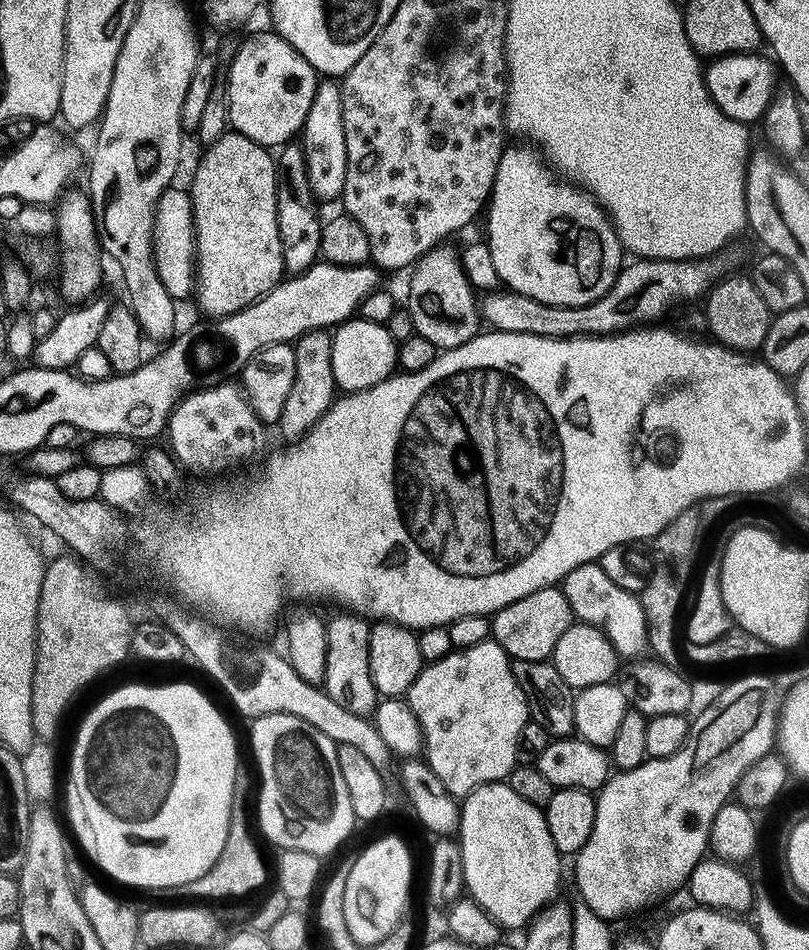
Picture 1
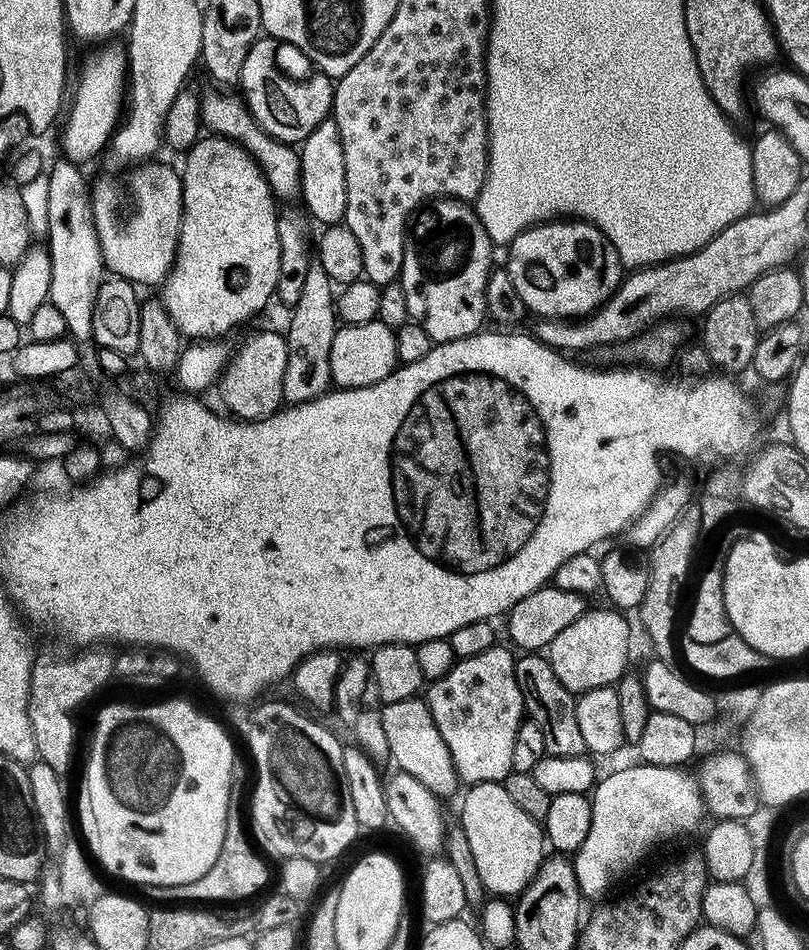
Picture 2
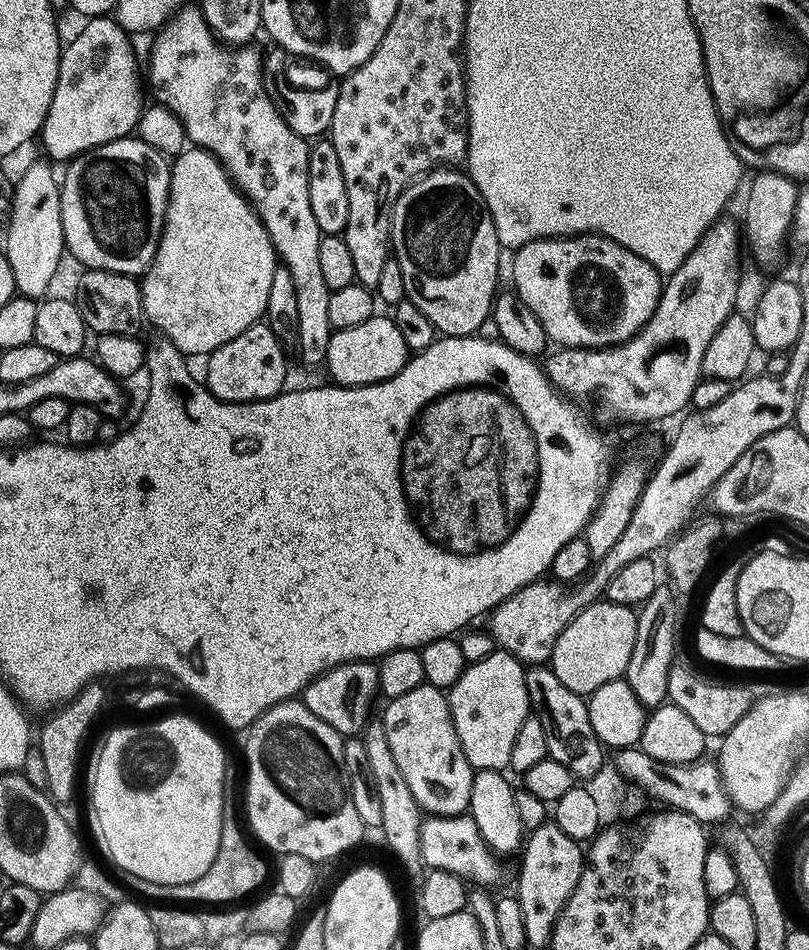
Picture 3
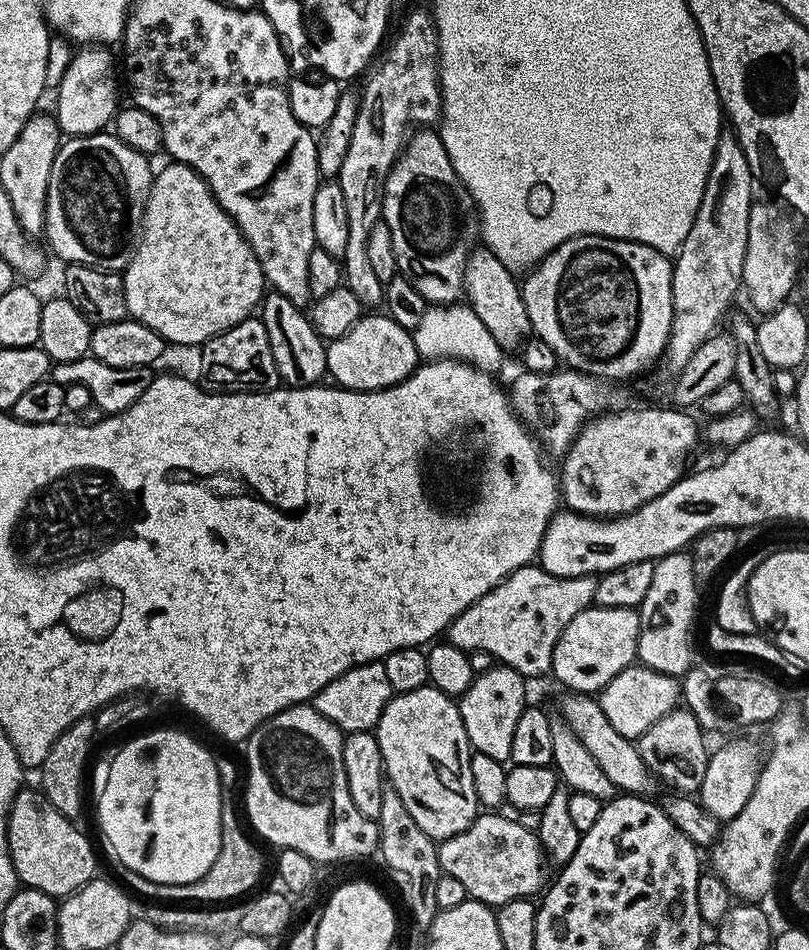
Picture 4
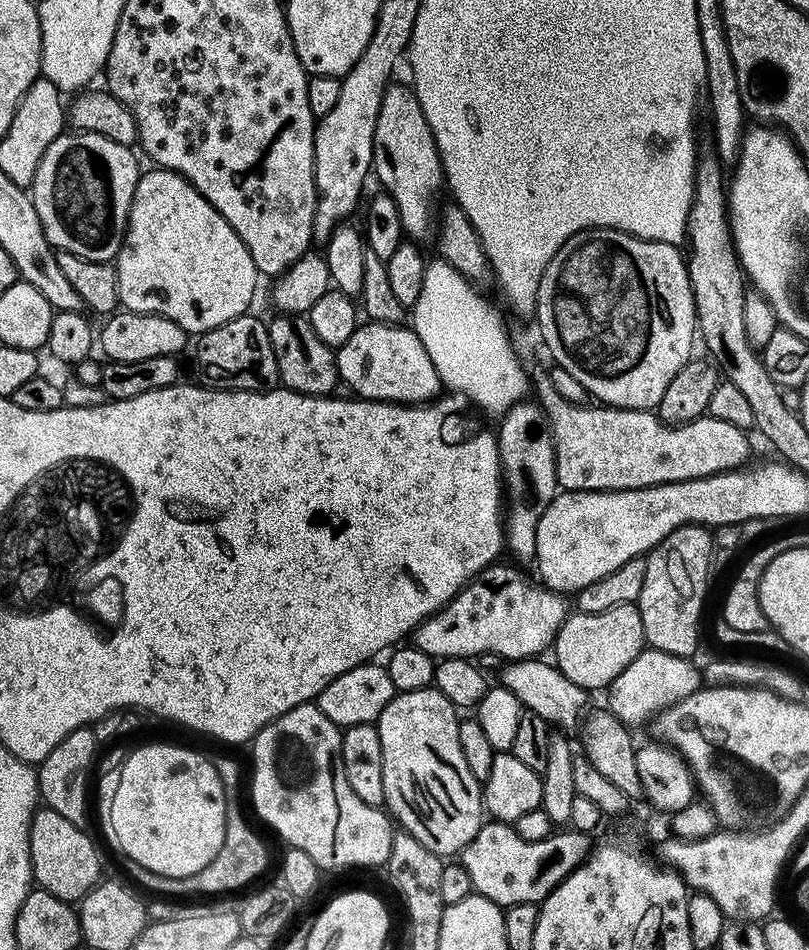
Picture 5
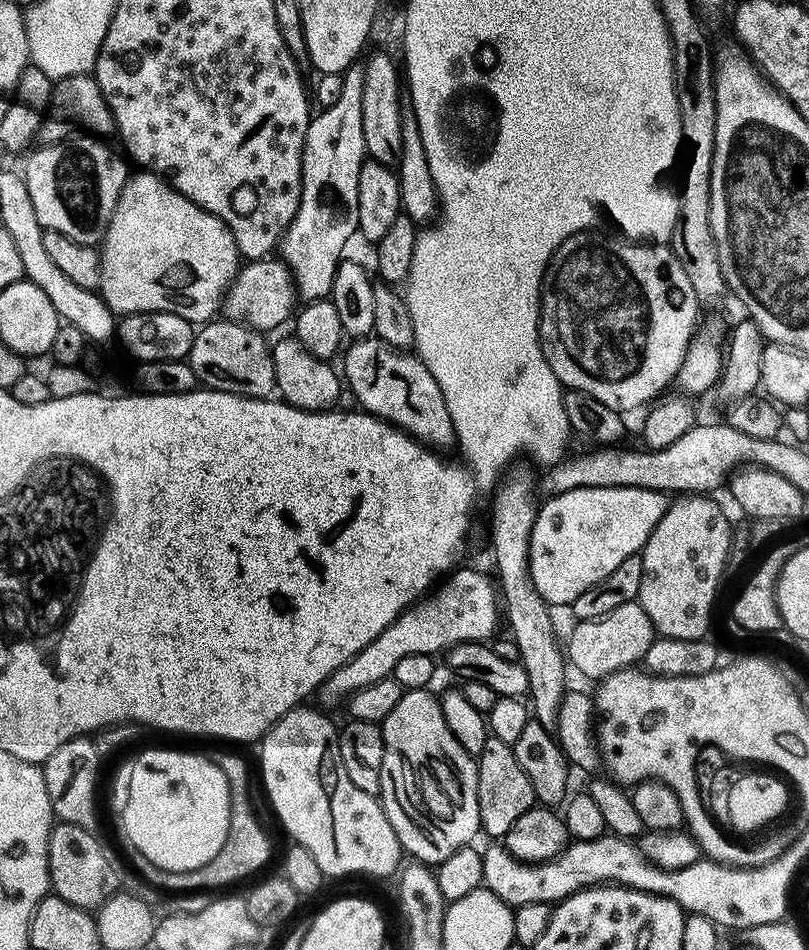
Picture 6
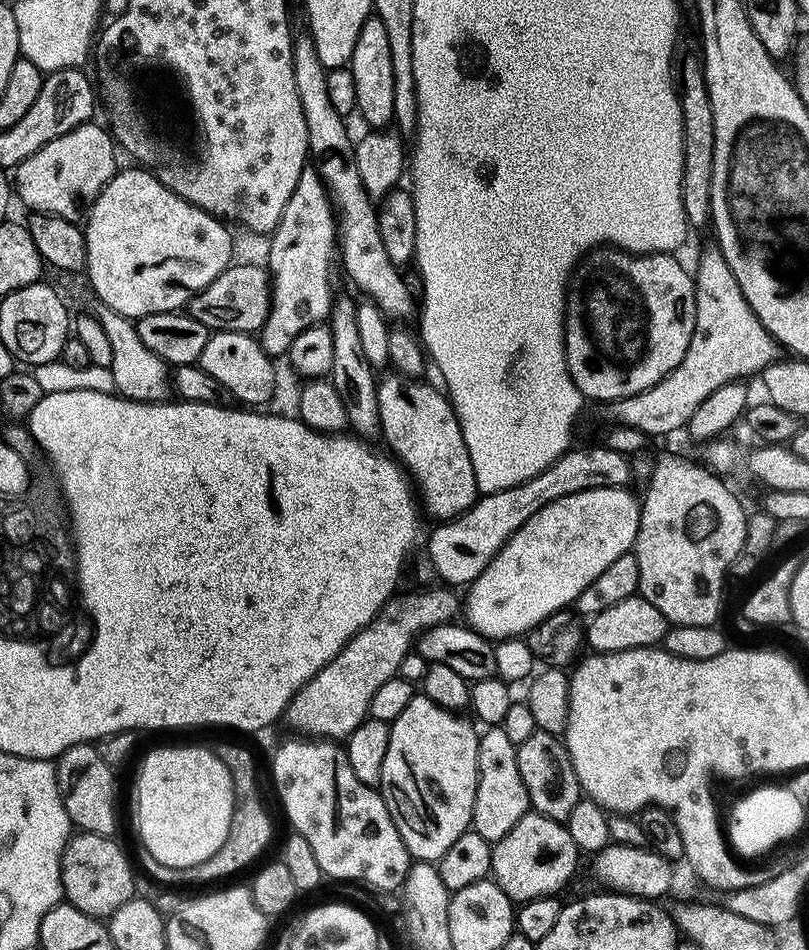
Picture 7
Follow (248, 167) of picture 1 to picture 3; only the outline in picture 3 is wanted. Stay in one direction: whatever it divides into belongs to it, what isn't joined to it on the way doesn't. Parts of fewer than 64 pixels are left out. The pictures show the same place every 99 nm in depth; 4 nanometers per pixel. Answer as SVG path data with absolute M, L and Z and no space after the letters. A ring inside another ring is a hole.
M188 146L171 161L170 167L172 177L170 178L168 202L160 229L160 241L156 244L156 256L152 259L152 267L142 277L140 293L142 294L147 323L149 325L152 323L157 328L155 331L169 339L185 357L200 356L200 358L204 358L207 357L208 353L218 350L218 346L230 342L230 338L238 338L238 334L242 334L242 330L246 330L250 325L257 323L267 313L270 286L274 282L278 257L270 238L266 234L266 230L262 226L262 222L256 216L255 210L248 203L244 193L232 183L232 179L228 177L228 172L220 164L219 158L211 156L204 148Z

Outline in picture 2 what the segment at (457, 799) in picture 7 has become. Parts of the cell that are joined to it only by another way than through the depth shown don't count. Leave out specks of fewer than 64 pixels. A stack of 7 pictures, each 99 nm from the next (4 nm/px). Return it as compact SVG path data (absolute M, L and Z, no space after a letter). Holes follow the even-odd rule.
M413 698L385 704L382 722L386 726L388 755L393 761L396 759L395 767L399 771L413 775L439 798L444 798L447 792L455 790L456 784L458 785L456 767L450 758L450 750L423 699Z

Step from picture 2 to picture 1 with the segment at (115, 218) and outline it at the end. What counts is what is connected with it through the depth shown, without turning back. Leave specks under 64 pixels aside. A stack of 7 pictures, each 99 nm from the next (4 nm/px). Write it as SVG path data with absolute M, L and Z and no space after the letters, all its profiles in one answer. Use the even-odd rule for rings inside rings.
M169 186L160 196L156 206L156 221L153 226L153 254L157 273L166 290L176 302L193 295L196 279L196 227L192 198L187 191Z

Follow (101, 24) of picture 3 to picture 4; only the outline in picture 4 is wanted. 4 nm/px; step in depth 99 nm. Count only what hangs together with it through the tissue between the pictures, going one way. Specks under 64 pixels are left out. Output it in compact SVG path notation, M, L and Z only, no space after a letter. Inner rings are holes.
M84 46L79 49L80 53L68 64L64 77L60 80L60 93L56 96L56 110L54 117L60 125L60 131L65 137L95 136L103 133L113 123L118 111L116 104L116 76L118 80L118 64L112 61L112 56L107 47Z

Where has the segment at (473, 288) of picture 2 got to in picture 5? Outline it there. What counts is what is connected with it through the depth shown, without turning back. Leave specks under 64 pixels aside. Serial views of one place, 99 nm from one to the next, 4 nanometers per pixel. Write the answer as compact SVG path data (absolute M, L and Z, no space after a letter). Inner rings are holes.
M393 83L385 91L382 106L378 110L378 122L372 139L372 167L374 176L380 179L380 184L385 193L391 196L392 201L398 206L398 218L404 227L405 237L412 242L421 242L437 235L438 206L436 210L436 195L440 188L445 187L444 167L436 149L430 126L422 114L422 106L418 102L415 91L403 88L402 85Z

